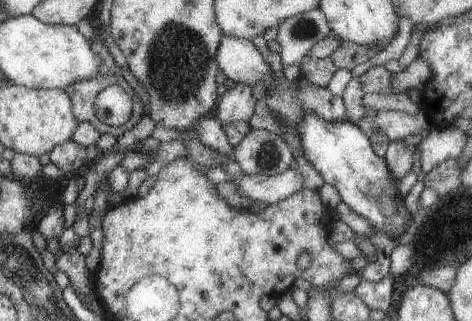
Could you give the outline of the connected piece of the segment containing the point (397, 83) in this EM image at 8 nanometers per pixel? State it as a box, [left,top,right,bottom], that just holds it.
[382,56,432,92]

